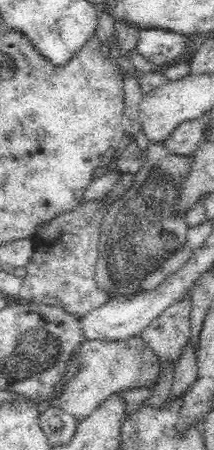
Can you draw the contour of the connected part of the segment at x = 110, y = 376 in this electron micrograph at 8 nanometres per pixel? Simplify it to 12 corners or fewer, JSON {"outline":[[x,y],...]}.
{"outline":[[140,336],[85,340],[80,369],[47,404],[77,420],[112,393],[154,387]]}

